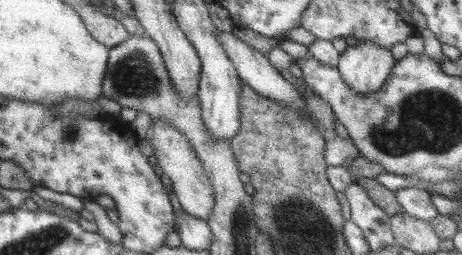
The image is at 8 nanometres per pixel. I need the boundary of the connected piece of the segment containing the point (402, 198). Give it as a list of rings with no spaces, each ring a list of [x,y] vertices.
[[[402,188],[395,191],[395,198],[402,211],[417,220],[432,221],[437,215],[436,206],[432,205],[432,194],[418,188]]]

